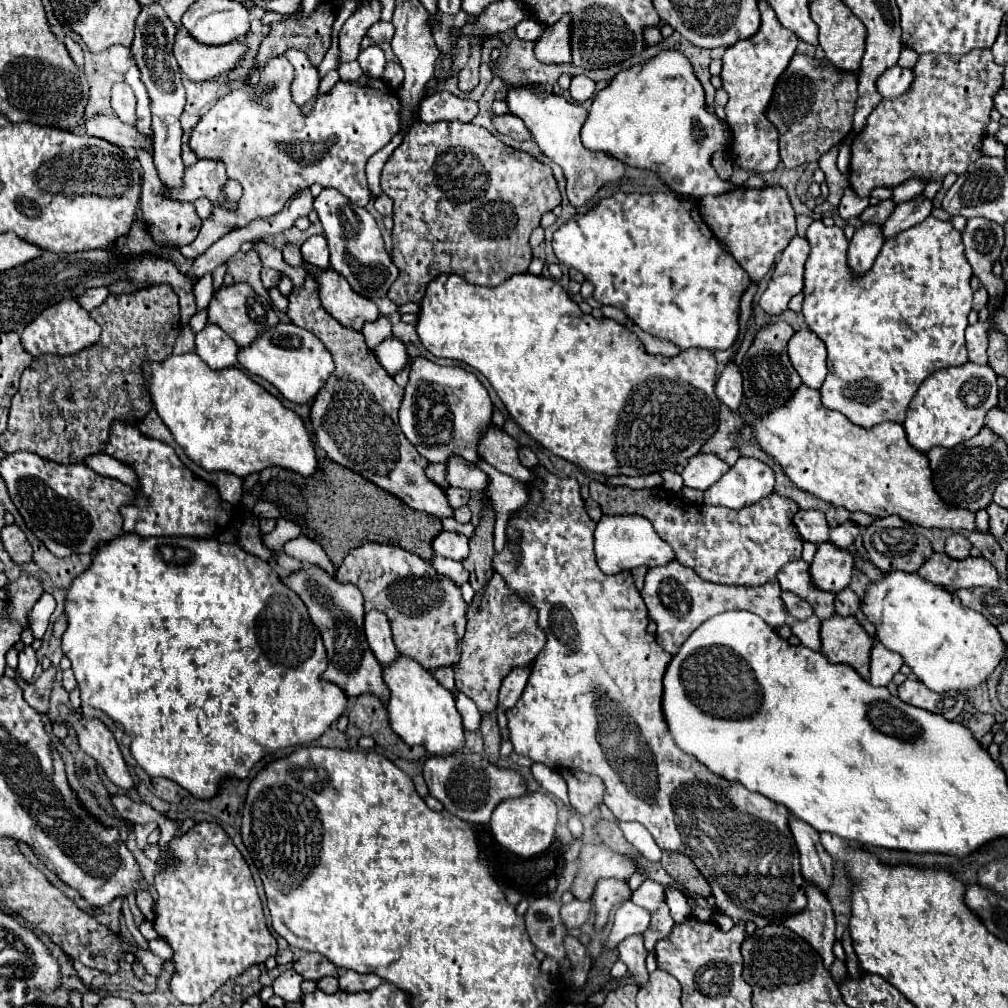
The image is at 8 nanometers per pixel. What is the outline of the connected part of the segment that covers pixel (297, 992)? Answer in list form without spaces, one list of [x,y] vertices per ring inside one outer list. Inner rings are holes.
[[[285,970],[275,982],[273,982],[273,990],[277,996],[281,996],[285,1002],[299,1002],[303,998],[301,992],[301,982],[303,978],[295,972],[295,970]]]

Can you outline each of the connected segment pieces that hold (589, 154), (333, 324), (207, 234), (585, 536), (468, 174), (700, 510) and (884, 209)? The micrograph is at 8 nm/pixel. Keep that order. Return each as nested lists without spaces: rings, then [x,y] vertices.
[[[519,88],[509,92],[507,106],[511,114],[519,116],[525,122],[541,152],[563,168],[563,174],[567,178],[567,198],[575,208],[587,206],[599,192],[599,188],[617,182],[623,176],[625,165],[615,156],[609,156],[607,152],[587,150],[581,144],[579,134],[587,118],[587,110],[583,108],[583,104],[573,104],[559,94],[545,94],[539,90],[535,92],[533,88]]]
[[[305,278],[303,288],[295,288],[289,294],[289,312],[293,324],[313,332],[335,360],[335,372],[327,380],[325,388],[311,404],[311,420],[321,450],[333,462],[361,474],[369,482],[387,490],[403,500],[409,508],[433,514],[437,518],[453,516],[445,500],[445,492],[427,480],[423,468],[427,460],[409,444],[399,428],[397,412],[403,400],[403,388],[381,368],[373,352],[367,348],[363,334],[333,320],[317,300],[317,284],[313,278]]]
[[[285,56],[269,58],[261,68],[259,78],[259,94],[255,94],[255,84],[245,84],[239,90],[233,90],[217,100],[217,104],[201,116],[197,126],[191,130],[189,146],[201,160],[221,160],[227,168],[227,176],[237,180],[243,186],[243,196],[235,210],[223,208],[221,204],[213,204],[211,216],[203,220],[199,236],[181,248],[183,256],[197,258],[203,254],[211,244],[219,238],[229,234],[231,230],[245,228],[255,218],[267,218],[277,214],[283,204],[293,196],[297,190],[309,188],[311,184],[321,184],[323,188],[335,188],[343,196],[347,196],[357,206],[367,206],[371,192],[365,180],[365,164],[369,156],[381,150],[391,138],[397,134],[399,124],[399,106],[395,92],[381,80],[361,78],[357,82],[343,82],[339,80],[327,94],[319,94],[313,102],[311,114],[303,116],[301,108],[293,102],[291,96],[291,82],[293,82],[293,66]]]
[[[535,466],[533,474],[535,474],[535,478],[525,484],[527,494],[529,494],[529,502],[523,508],[519,508],[517,512],[509,514],[509,522],[507,522],[507,528],[517,530],[519,536],[521,536],[519,542],[517,542],[517,552],[513,552],[509,540],[505,540],[505,548],[499,554],[495,554],[493,560],[491,560],[493,572],[499,574],[507,582],[507,588],[513,594],[517,594],[523,602],[537,608],[539,628],[545,632],[545,638],[547,638],[547,644],[541,650],[541,656],[537,656],[537,660],[533,664],[533,670],[531,670],[529,682],[523,690],[523,696],[519,698],[519,702],[511,710],[507,710],[509,734],[511,734],[511,742],[513,742],[515,752],[521,754],[521,756],[531,758],[533,762],[541,762],[541,764],[549,766],[551,770],[569,768],[569,770],[581,770],[581,772],[599,776],[605,784],[603,802],[615,814],[615,818],[643,824],[661,850],[683,852],[685,856],[689,856],[695,862],[695,866],[699,868],[699,872],[707,878],[707,882],[713,890],[713,896],[717,900],[717,910],[727,914],[735,924],[755,922],[757,928],[765,928],[769,924],[783,922],[791,914],[803,912],[807,908],[805,880],[801,876],[799,852],[795,848],[795,840],[793,840],[793,834],[789,830],[789,812],[785,812],[785,808],[781,808],[779,804],[773,804],[771,800],[765,800],[765,796],[745,792],[745,788],[741,788],[739,784],[729,784],[727,780],[721,780],[719,776],[713,776],[713,772],[709,772],[703,764],[693,760],[693,756],[685,756],[685,752],[677,750],[677,746],[673,744],[673,738],[669,736],[669,730],[665,728],[665,718],[661,716],[661,676],[663,676],[663,672],[665,672],[665,668],[671,660],[671,654],[661,650],[659,644],[655,642],[655,638],[647,632],[647,622],[649,622],[647,608],[645,608],[645,602],[643,602],[639,590],[633,586],[631,572],[619,572],[619,574],[607,576],[597,568],[595,554],[593,554],[593,532],[595,532],[597,524],[585,512],[585,502],[579,494],[577,480],[575,478],[563,478],[563,480],[555,478],[553,474],[547,472],[545,466]]]
[[[417,122],[409,136],[389,156],[381,188],[393,200],[393,262],[399,268],[399,278],[389,288],[389,298],[397,306],[421,302],[429,282],[441,274],[457,274],[469,284],[495,288],[513,274],[525,274],[533,254],[529,236],[539,226],[541,216],[561,206],[561,192],[549,166],[535,156],[505,146],[489,130],[463,122]]]
[[[591,480],[589,490],[591,498],[603,508],[603,514],[641,514],[651,520],[657,534],[673,548],[675,560],[693,568],[709,582],[759,586],[773,580],[787,562],[801,560],[803,540],[791,520],[799,508],[793,500],[777,494],[749,508],[729,510],[709,504],[685,504],[665,488],[633,490]]]
[[[885,200],[885,202],[879,202],[877,206],[869,206],[869,208],[865,208],[865,210],[861,212],[859,218],[861,218],[863,224],[869,222],[867,218],[871,218],[871,224],[883,224],[883,222],[891,216],[893,208],[895,208],[895,204],[893,204],[891,200]]]

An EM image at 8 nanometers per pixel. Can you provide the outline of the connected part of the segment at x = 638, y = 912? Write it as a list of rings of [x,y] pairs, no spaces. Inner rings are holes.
[[[631,900],[621,904],[615,912],[611,934],[605,942],[605,948],[615,948],[623,938],[631,934],[643,934],[649,926],[649,912],[641,906],[635,906]]]

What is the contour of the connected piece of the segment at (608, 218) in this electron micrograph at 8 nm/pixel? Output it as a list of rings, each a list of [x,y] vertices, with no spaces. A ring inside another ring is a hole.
[[[615,194],[611,198],[603,198],[593,210],[589,210],[587,214],[577,214],[573,220],[565,222],[555,234],[553,234],[553,250],[555,256],[567,264],[569,268],[579,270],[585,280],[589,280],[595,286],[593,298],[605,306],[615,306],[619,310],[623,310],[643,332],[669,340],[673,342],[677,348],[687,350],[687,348],[707,348],[707,350],[727,350],[739,334],[739,298],[743,296],[743,292],[749,286],[749,276],[747,272],[737,264],[737,260],[721,248],[719,240],[713,236],[713,232],[709,230],[709,226],[703,222],[699,208],[691,202],[685,202],[681,198],[675,198],[673,194]]]

